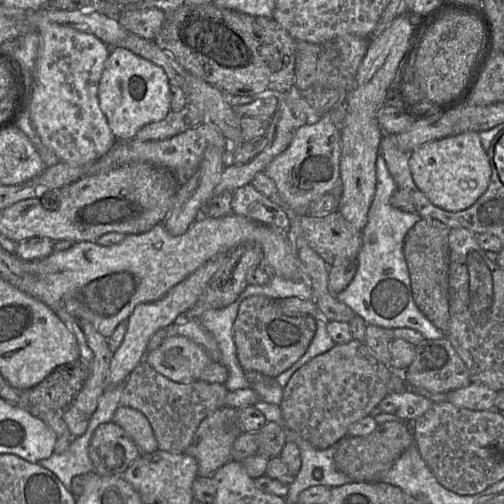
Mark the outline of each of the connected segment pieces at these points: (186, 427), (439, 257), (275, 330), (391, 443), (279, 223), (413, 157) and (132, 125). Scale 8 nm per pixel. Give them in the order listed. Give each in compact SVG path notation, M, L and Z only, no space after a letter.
M142 361L122 384L121 405L140 411L149 420L158 448L170 453L185 453L200 423L217 409L226 406L229 390L224 384L205 381L178 383L158 373Z
M421 218L404 238L404 256L410 276L413 300L419 310L444 335L450 329L448 296L449 231L450 229L438 220Z
M262 295L241 299L233 324L236 354L243 370L256 371L271 378L289 369L304 355L316 332L314 317L286 316L277 310L275 300Z
M396 418L378 424L377 428L366 436L346 436L336 444L334 461L337 469L351 478L352 482L381 482L381 478L393 467L400 456L413 442L413 430L403 420Z
M248 184L232 191L231 208L235 215L266 224L287 233L290 220L287 212L262 193L252 184Z
M473 131L428 142L409 154L408 163L417 187L432 204L450 212L472 206L490 182L487 153L481 145L479 133Z
M121 47L111 48L99 82L98 98L117 141L132 140L143 126L164 119L171 111L170 82L165 71Z

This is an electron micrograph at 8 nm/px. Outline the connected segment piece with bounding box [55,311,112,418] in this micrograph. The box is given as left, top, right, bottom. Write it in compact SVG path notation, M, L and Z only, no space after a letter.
M65 311L55 313L75 335L81 349L80 357L86 365L87 379L75 397L73 405L81 414L91 418L98 406L99 398L108 387L112 356L108 339L87 320L76 318Z

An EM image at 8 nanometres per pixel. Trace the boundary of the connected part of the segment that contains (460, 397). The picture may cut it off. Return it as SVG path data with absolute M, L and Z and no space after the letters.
M471 382L465 387L449 392L447 401L470 410L490 410L495 408L497 393L480 382Z

